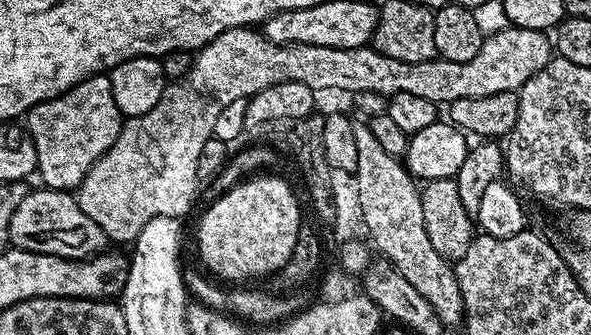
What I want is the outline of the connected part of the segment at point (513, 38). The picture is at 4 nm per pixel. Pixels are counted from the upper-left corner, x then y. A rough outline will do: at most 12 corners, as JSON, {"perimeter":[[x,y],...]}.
{"perimeter":[[511,25],[472,60],[280,46],[236,26],[122,125],[77,187],[110,243],[179,219],[227,104],[275,84],[520,91],[555,50]]}

